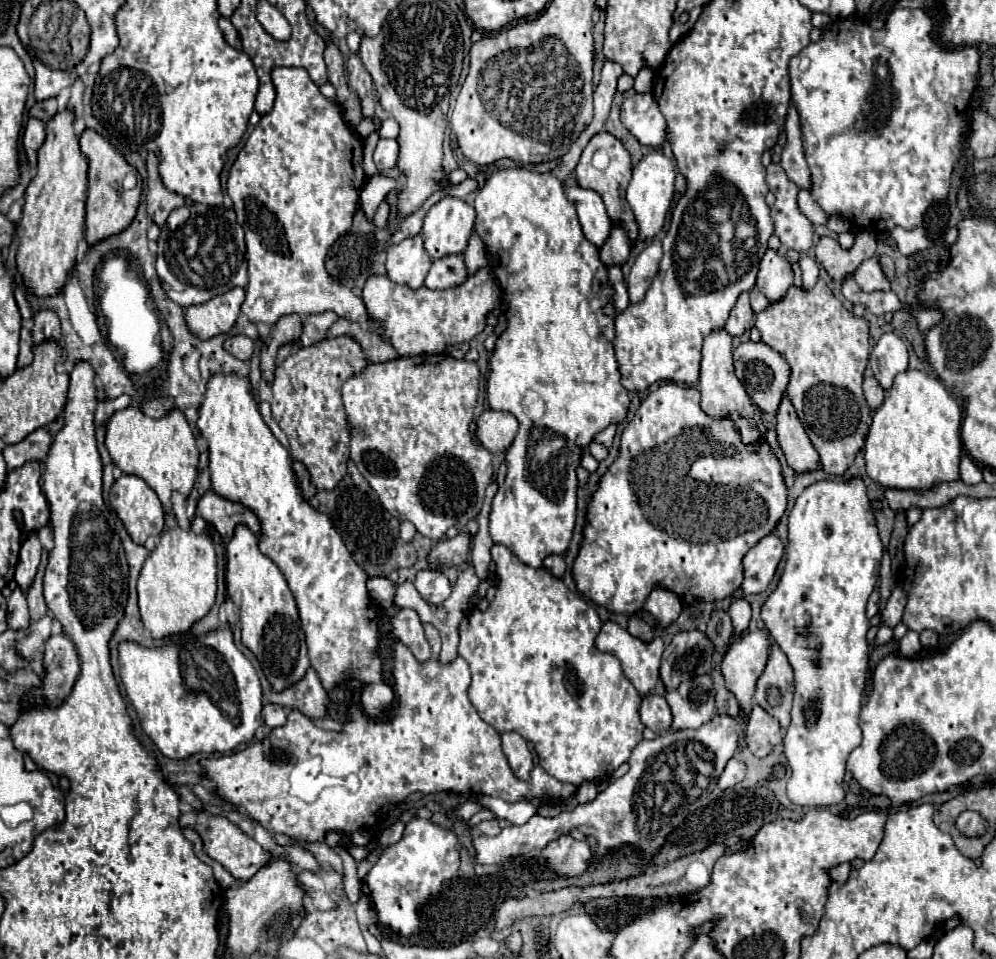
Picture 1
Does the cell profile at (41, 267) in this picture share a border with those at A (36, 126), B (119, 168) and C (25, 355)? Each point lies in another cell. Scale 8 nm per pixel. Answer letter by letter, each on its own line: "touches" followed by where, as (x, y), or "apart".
A: touches (41, 145)
B: touches (87, 182)
C: apart

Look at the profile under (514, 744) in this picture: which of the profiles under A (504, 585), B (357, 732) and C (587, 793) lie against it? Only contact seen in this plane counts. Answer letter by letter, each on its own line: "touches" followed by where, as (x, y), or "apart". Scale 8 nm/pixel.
A: touches (519, 734)
B: touches (509, 763)
C: apart

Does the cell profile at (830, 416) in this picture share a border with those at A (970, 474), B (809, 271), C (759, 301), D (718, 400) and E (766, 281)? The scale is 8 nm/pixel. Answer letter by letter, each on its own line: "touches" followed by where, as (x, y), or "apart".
A: apart
B: touches (810, 288)
C: touches (763, 309)
D: apart
E: touches (782, 294)

